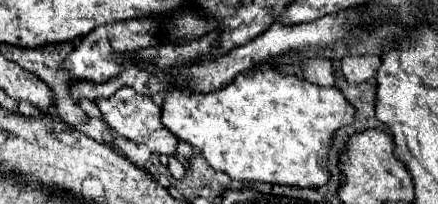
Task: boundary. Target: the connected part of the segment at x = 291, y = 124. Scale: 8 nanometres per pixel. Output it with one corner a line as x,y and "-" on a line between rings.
256,66
252,70
244,70
240,72
228,86
220,88
220,90
214,90
214,92
208,92
208,94
196,94
192,90
182,90
182,88
172,88
164,102
162,102
162,124
174,134
178,136
180,140
188,142
196,152
200,152
204,156
204,160
208,162
210,168
218,170
218,172
224,172
228,174
232,180
242,180
242,182
270,182
270,184
286,184
286,186
298,186
298,188
318,188
322,184
328,182
328,172
326,172
326,156
328,156
328,150
330,150
330,142
332,142
332,136
338,128
346,126
346,122
350,122
350,104
344,100
342,92
336,88
336,86
330,86
330,88
324,88
324,86
316,86
316,84
310,84
306,82
304,78
298,78
298,76
292,76
292,74
280,74
276,68
262,68
262,66

